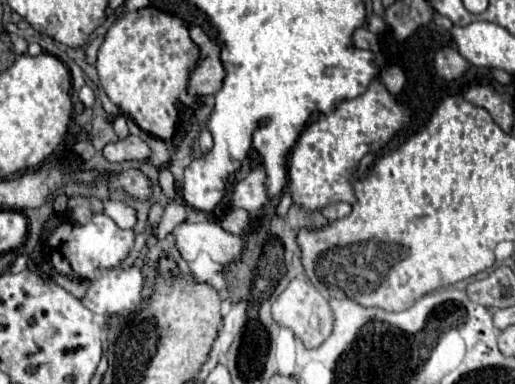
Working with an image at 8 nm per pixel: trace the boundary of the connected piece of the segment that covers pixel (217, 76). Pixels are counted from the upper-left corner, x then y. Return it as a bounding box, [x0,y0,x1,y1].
[186,24,224,96]

